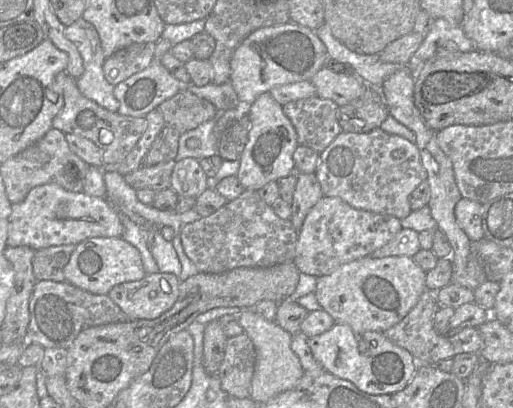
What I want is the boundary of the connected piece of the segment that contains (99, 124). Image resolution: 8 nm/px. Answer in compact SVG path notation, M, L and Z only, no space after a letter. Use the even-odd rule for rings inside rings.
M65 71L58 73L55 80L62 90L64 105L53 119L52 128L93 142L100 150L103 165L105 166L115 165L124 161L145 132L147 126L145 117L125 116L103 108L82 95L77 87L76 80Z

